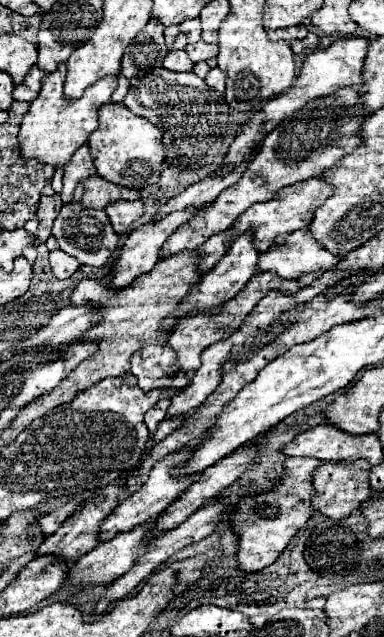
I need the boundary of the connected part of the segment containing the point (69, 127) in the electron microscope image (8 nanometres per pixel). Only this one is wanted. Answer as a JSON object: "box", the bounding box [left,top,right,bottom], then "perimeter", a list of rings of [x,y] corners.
{"box":[19,64,117,168],"perimeter":[[[65,64],[43,78],[39,96],[29,104],[29,112],[25,114],[19,130],[19,152],[23,160],[39,160],[41,164],[53,164],[53,168],[69,164],[75,150],[83,146],[89,134],[97,128],[97,110],[111,100],[111,94],[117,88],[117,76],[105,76],[103,80],[91,84],[79,100],[67,102],[63,100],[63,82]]]}

